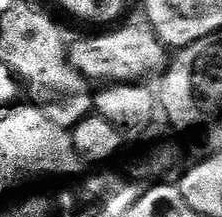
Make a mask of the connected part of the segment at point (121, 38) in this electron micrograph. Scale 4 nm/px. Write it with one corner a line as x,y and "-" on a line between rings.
142,25
143,27
119,27
114,29
107,29
104,35
95,35
92,39
83,39
80,43
75,43
71,47
71,55
69,51
69,61
80,71
87,76
88,80
96,81
95,79
103,79
99,81
110,81
113,83
137,83
140,81
147,81
150,75
155,77
162,76
163,72
167,70
169,62
168,48
163,46
154,31
150,26

